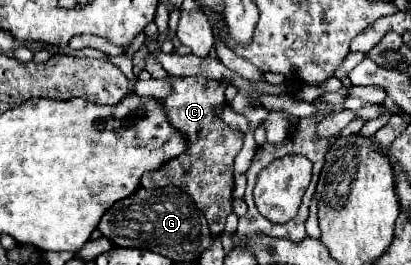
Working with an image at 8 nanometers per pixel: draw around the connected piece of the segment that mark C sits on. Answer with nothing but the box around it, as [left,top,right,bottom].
[141,56,243,234]

